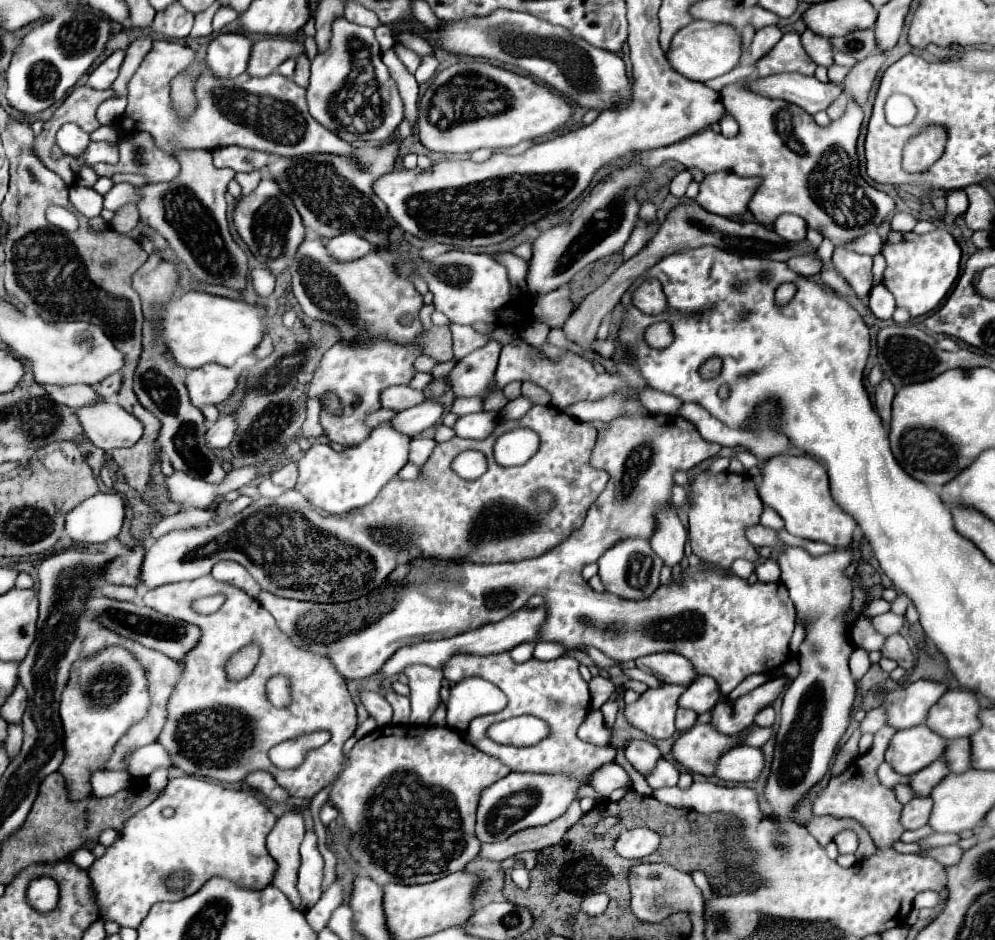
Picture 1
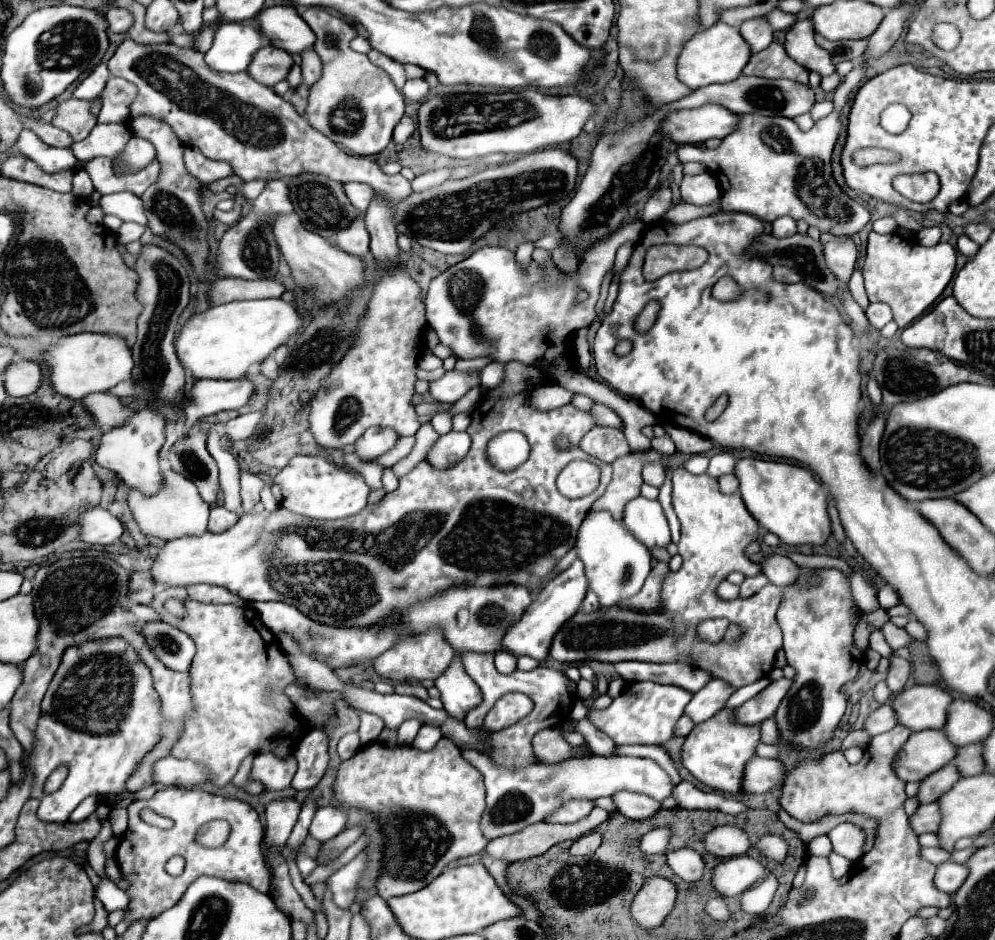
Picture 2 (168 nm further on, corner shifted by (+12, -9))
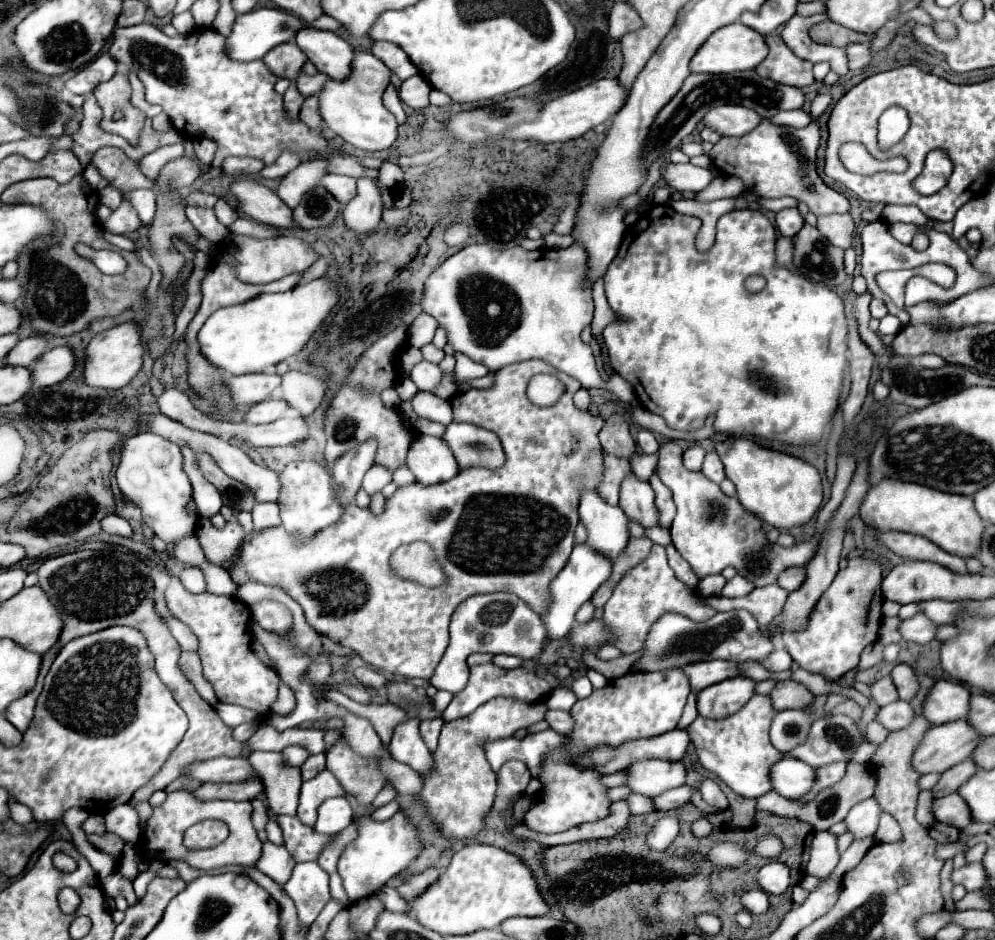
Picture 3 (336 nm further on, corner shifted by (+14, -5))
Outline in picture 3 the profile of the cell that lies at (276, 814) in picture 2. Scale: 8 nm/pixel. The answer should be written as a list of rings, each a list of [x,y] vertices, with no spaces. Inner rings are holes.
[[[252,753],[248,761],[262,777],[270,813],[296,815],[302,785],[300,767],[286,765],[282,753]]]

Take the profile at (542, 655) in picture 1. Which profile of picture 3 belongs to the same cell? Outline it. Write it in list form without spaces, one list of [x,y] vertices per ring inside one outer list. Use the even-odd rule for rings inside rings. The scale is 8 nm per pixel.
[[[494,655],[492,663],[502,667],[502,669],[516,669],[516,667],[520,667],[522,659],[520,657],[510,657],[510,655]]]

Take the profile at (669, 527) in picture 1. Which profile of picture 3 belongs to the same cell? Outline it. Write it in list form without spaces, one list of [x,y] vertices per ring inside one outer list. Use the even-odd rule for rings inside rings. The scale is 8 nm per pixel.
[[[628,473],[620,485],[620,507],[642,527],[652,527],[658,523],[658,513],[654,509],[654,491],[650,483],[640,481],[634,473]]]

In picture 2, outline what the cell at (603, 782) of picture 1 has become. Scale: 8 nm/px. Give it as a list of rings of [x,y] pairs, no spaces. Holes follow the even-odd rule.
[[[618,791],[612,795],[612,801],[616,803],[618,813],[626,815],[628,819],[648,819],[654,815],[654,811],[660,809],[660,803],[638,793],[630,791]]]

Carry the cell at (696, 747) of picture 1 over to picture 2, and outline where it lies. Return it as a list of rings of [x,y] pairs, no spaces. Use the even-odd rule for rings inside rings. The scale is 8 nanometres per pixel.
[[[722,709],[690,731],[682,745],[682,765],[700,783],[718,791],[738,793],[742,781],[742,765],[746,765],[746,759],[754,755],[754,747],[760,743],[760,731],[758,725],[732,723],[730,713],[732,709]]]

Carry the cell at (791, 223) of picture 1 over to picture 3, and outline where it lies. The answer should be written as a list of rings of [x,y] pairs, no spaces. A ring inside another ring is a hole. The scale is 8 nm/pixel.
[[[788,207],[776,213],[776,227],[784,237],[794,237],[802,229],[802,225],[804,225],[804,217],[798,211],[798,207]]]

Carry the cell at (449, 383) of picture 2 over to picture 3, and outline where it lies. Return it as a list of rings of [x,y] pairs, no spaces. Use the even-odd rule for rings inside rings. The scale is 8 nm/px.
[[[420,361],[412,367],[410,379],[416,383],[416,387],[420,391],[432,391],[442,379],[442,371],[438,365],[434,365],[430,361]]]

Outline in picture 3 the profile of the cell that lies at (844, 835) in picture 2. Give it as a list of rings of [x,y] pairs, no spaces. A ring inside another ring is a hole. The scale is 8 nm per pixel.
[[[868,797],[854,805],[846,817],[848,831],[854,833],[854,839],[874,835],[878,829],[878,819],[882,815],[882,807],[874,797]]]

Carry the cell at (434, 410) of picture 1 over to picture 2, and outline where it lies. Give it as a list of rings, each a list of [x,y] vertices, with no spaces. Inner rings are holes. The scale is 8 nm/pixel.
[[[372,427],[354,443],[356,455],[362,461],[370,461],[370,459],[390,451],[398,443],[398,437],[400,435],[390,427]]]

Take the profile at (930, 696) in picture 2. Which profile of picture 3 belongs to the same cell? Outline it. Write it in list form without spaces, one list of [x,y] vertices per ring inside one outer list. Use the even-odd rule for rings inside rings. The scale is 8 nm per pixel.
[[[948,679],[936,681],[924,701],[924,717],[932,725],[964,719],[970,711],[970,691],[962,683]],[[958,711],[958,713],[956,713]]]

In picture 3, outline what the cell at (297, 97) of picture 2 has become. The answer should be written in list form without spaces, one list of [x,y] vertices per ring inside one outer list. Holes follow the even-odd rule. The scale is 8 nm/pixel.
[[[308,97],[302,105],[302,111],[300,111],[300,119],[312,127],[314,131],[320,131],[322,129],[322,117],[320,117],[320,111],[318,111],[318,97]]]

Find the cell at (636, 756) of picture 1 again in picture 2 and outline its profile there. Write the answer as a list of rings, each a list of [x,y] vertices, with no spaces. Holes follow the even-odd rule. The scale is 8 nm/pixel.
[[[588,719],[578,721],[576,731],[580,731],[586,737],[586,745],[590,747],[590,751],[594,755],[600,755],[600,757],[614,757],[616,755],[616,747],[618,745],[606,733],[598,731]]]

